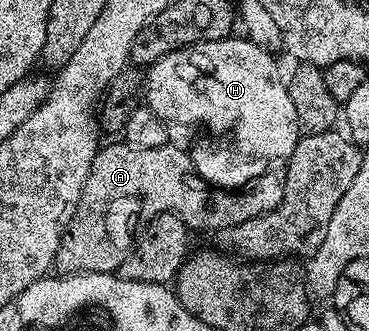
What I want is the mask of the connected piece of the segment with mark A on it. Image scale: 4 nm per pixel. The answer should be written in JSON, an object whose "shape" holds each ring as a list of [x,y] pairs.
{"shape":[[[124,142],[109,144],[106,148],[105,145],[98,147],[91,162],[91,170],[87,174],[87,182],[83,186],[81,200],[64,225],[55,261],[56,271],[61,274],[116,273],[124,260],[132,255],[135,237],[142,231],[143,226],[164,212],[173,212],[190,230],[198,228],[201,232],[217,234],[226,228],[234,228],[251,218],[261,216],[264,212],[275,210],[275,206],[283,202],[285,178],[280,171],[266,170],[261,176],[255,177],[248,190],[229,191],[225,188],[216,188],[196,172],[190,153],[181,148],[184,147],[173,142],[151,150],[132,148],[130,144]]]}

